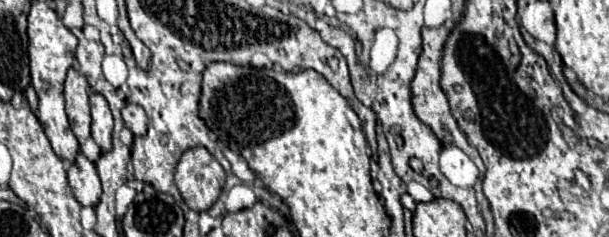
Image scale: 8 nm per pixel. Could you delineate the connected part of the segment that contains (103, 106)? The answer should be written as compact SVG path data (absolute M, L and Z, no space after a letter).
M90 95L90 105L92 105L92 127L90 127L90 135L96 141L96 145L100 147L100 153L110 151L112 143L110 143L110 135L112 135L112 113L110 107L106 103L106 99L102 99L102 95Z

